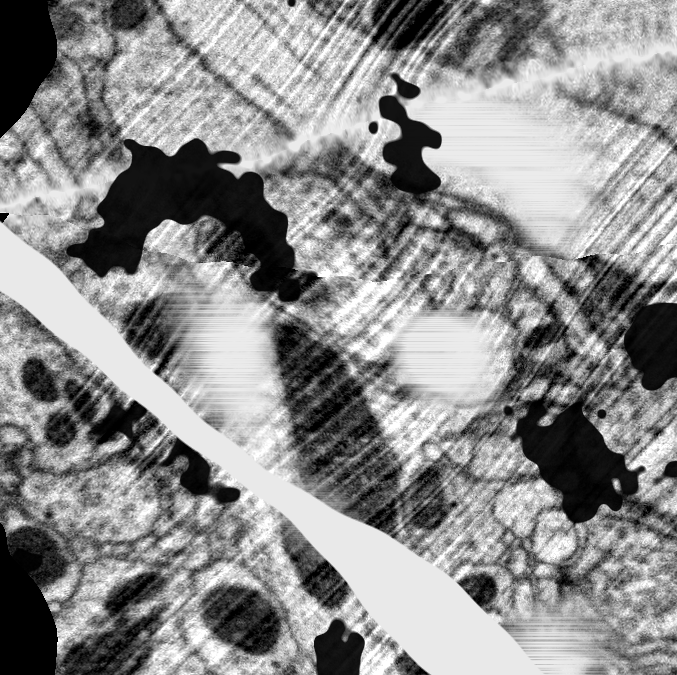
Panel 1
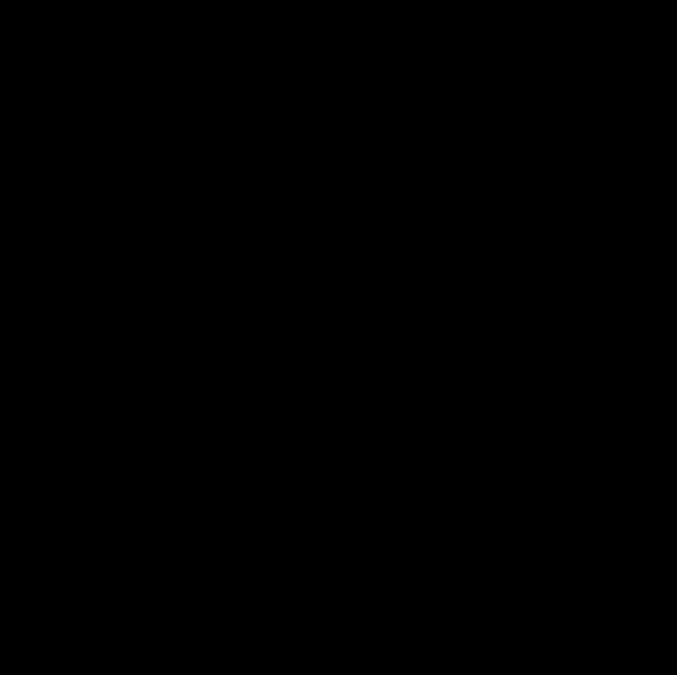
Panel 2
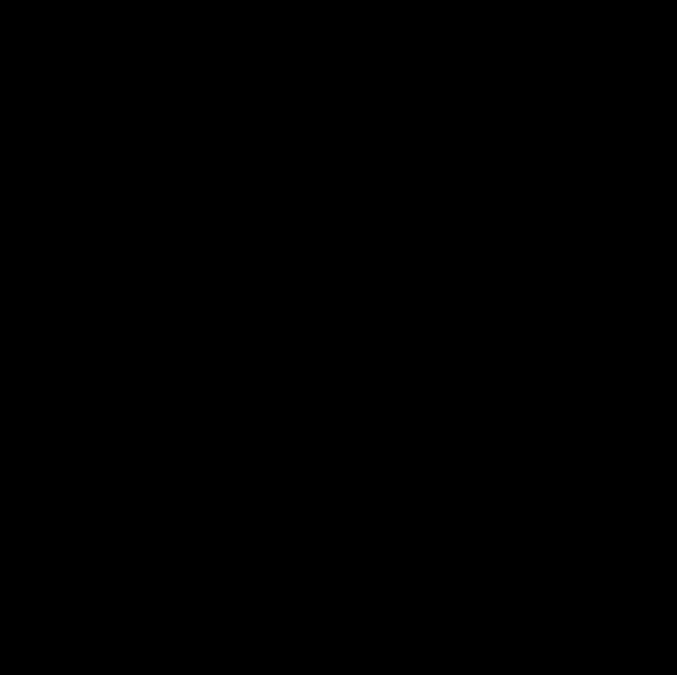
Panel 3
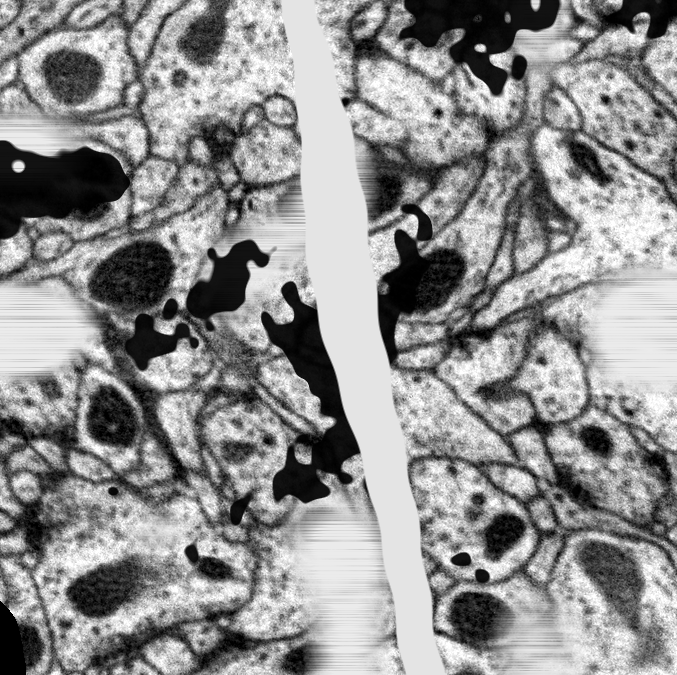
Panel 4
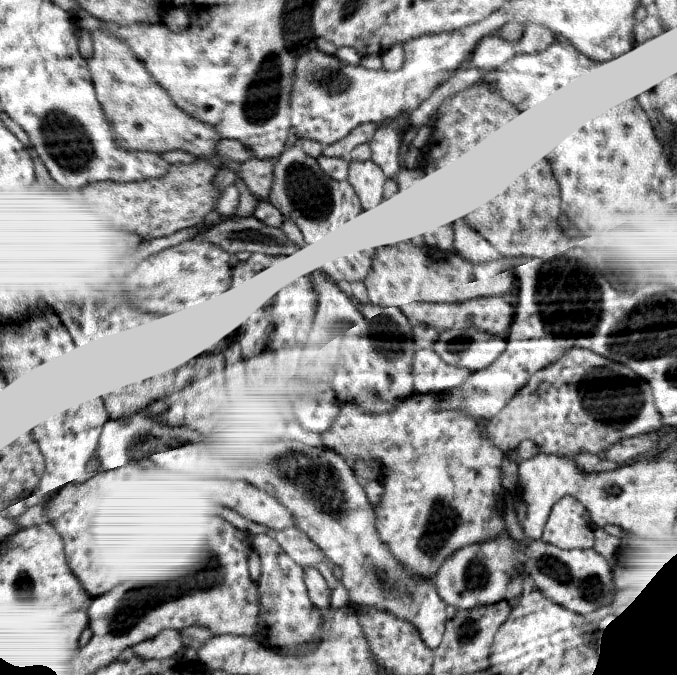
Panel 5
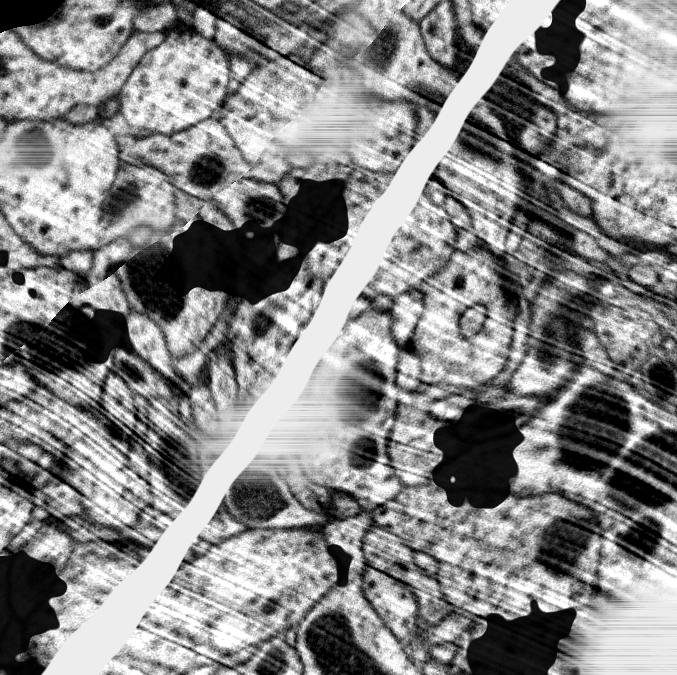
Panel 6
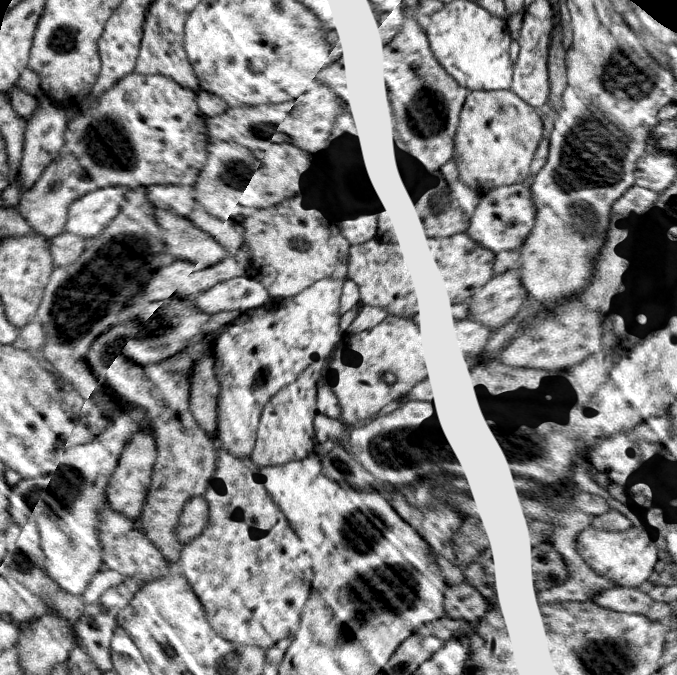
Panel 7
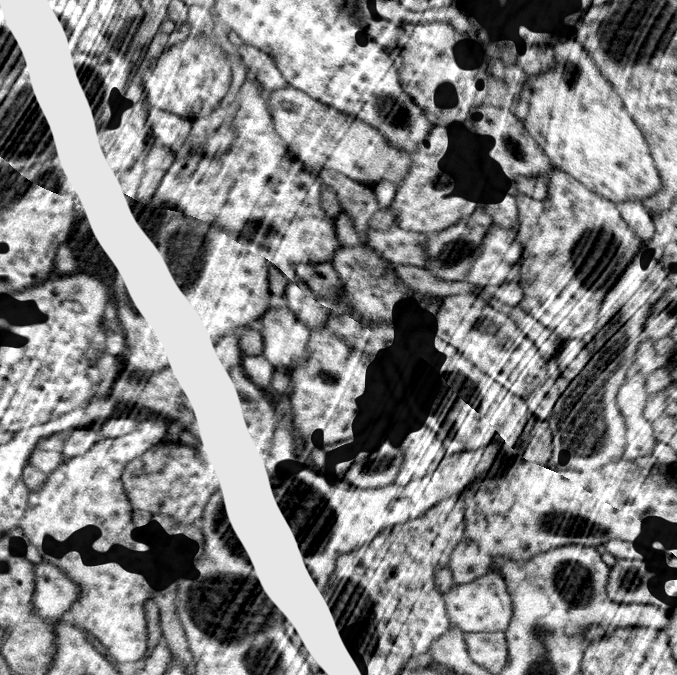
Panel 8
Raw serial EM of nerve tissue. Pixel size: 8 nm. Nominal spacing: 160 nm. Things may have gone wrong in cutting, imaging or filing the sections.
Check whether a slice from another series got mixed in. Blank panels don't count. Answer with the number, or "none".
1

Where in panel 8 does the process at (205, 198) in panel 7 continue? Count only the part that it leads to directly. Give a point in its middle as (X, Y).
(575, 247)

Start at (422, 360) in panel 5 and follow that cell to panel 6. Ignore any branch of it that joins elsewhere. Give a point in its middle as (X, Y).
(419, 448)

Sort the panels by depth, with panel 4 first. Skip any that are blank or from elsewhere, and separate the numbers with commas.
4, 7, 6, 8, 5

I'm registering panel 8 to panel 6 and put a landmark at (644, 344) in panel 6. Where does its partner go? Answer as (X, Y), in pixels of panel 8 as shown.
(147, 496)

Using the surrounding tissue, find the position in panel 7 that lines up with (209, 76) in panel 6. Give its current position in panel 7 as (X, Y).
(493, 65)

